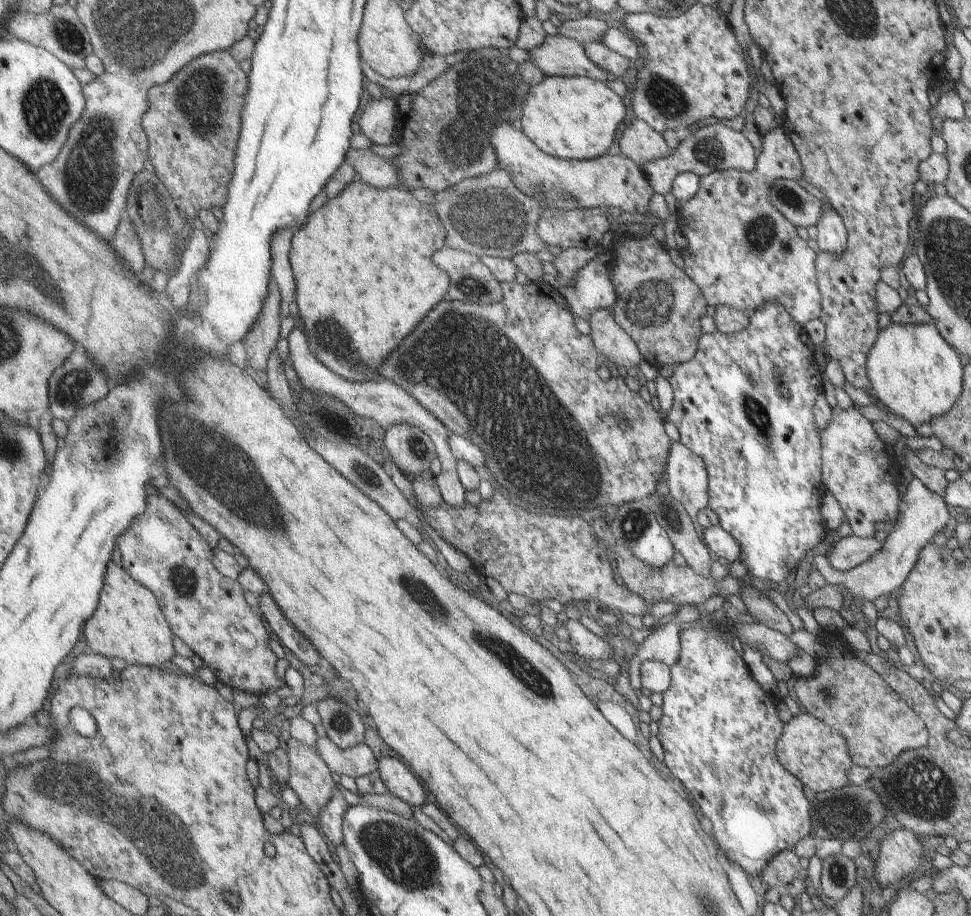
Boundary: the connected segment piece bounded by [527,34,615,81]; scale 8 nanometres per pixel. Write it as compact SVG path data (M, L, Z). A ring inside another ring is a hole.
M545 35L538 47L527 51L527 56L545 77L579 75L603 81L615 78L591 62L585 44L561 35Z

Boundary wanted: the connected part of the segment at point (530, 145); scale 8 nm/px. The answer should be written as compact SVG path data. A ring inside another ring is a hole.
M500 122L490 134L497 160L495 168L506 171L515 186L531 199L538 200L544 209L600 209L615 206L627 214L646 214L653 186L646 178L645 171L623 153L604 154L592 159L564 159L539 150L531 139L515 125Z

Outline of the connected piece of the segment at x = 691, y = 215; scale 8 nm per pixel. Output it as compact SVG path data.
M776 124L775 127L770 128L763 134L760 134L761 151L756 155L755 168L748 173L736 171L735 169L723 169L718 171L708 171L706 175L698 177L698 187L696 194L689 200L682 201L677 210L678 229L687 239L687 247L683 248L683 255L679 257L683 264L683 270L689 277L699 286L704 298L711 306L727 305L738 311L755 310L765 304L767 301L777 301L782 304L800 325L807 326L807 322L815 322L822 313L822 291L819 290L818 272L817 272L817 258L820 250L815 250L815 246L811 246L811 242L807 242L807 238L803 238L803 234L799 234L799 226L795 226L787 217L786 214L781 214L773 204L770 202L769 192L770 184L775 179L790 179L797 181L802 176L802 164L795 152L794 146L791 144L789 137L785 134L782 125Z

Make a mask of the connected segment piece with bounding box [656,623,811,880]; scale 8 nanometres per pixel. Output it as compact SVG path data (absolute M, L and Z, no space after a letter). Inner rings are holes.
M697 623L683 625L678 634L680 651L677 660L668 666L670 681L661 693L661 718L657 721L657 741L662 746L662 760L699 806L704 818L713 826L715 846L735 864L747 878L760 878L766 864L782 850L791 850L801 838L810 836L809 802L803 796L799 778L792 775L775 758L775 745L784 729L773 712L773 698L765 694L751 678L747 666L739 666L739 654L731 646L723 646L721 634Z

